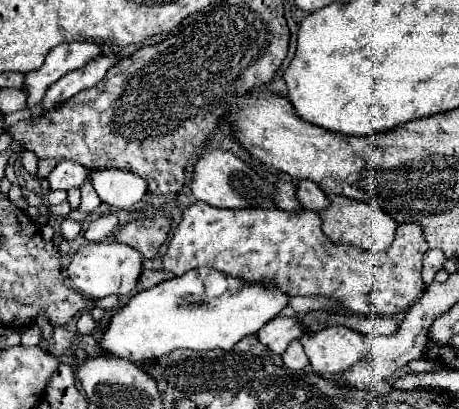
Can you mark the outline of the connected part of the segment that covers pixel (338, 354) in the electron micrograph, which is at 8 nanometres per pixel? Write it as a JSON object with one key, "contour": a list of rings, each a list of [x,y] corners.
{"contour":[[[332,326],[314,334],[304,334],[300,342],[312,370],[322,376],[350,370],[370,350],[366,336],[346,326]]]}

